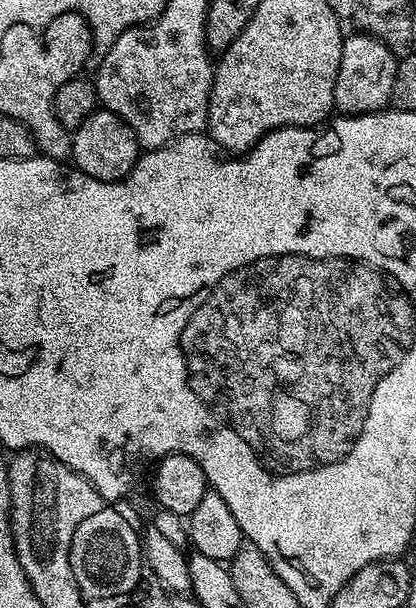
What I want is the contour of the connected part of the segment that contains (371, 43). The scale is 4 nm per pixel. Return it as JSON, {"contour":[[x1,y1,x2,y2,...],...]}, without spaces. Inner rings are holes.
{"contour":[[354,32,341,44,339,72,335,76,335,96,333,105,342,115,373,114,390,105,391,88,395,84,398,55,380,39,364,32]]}

